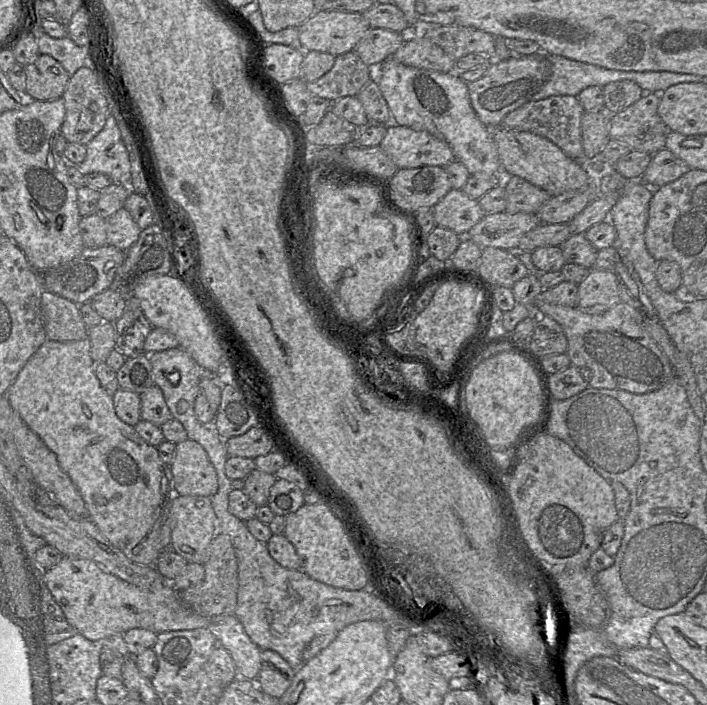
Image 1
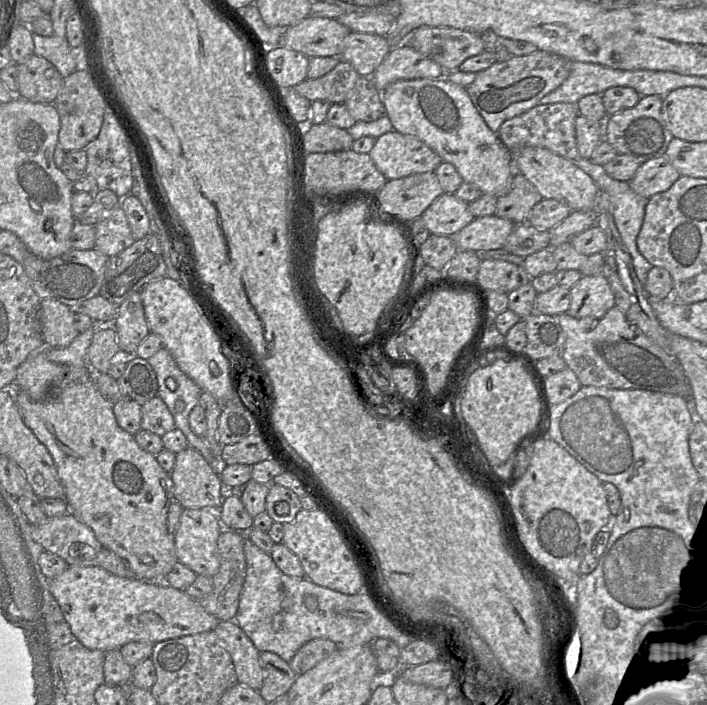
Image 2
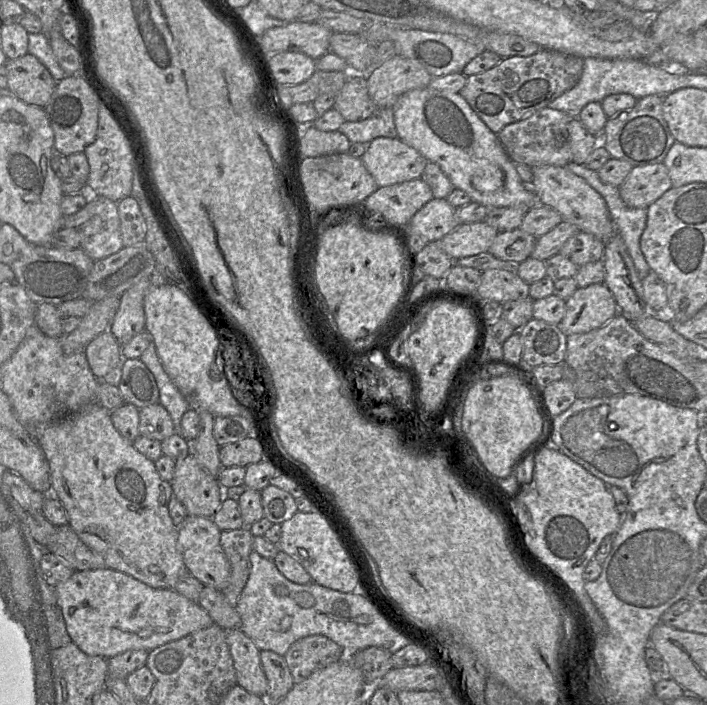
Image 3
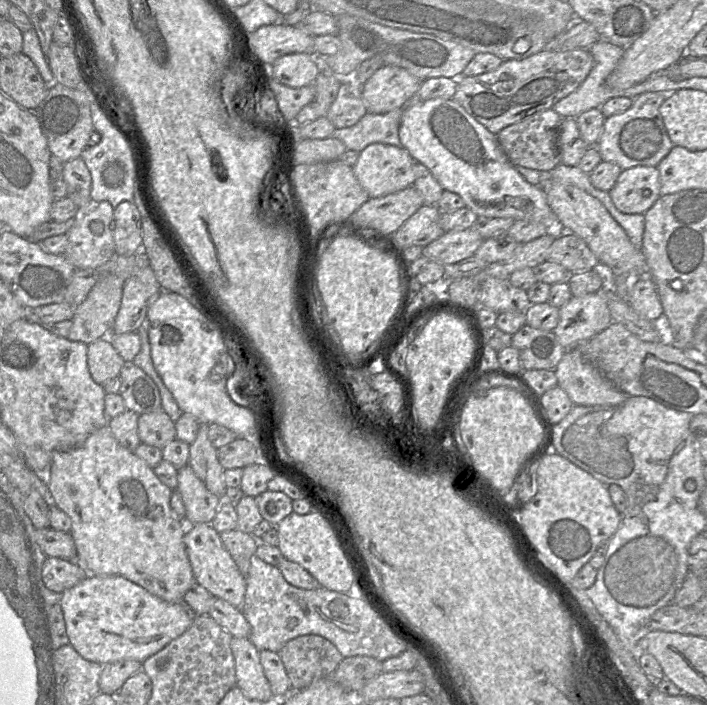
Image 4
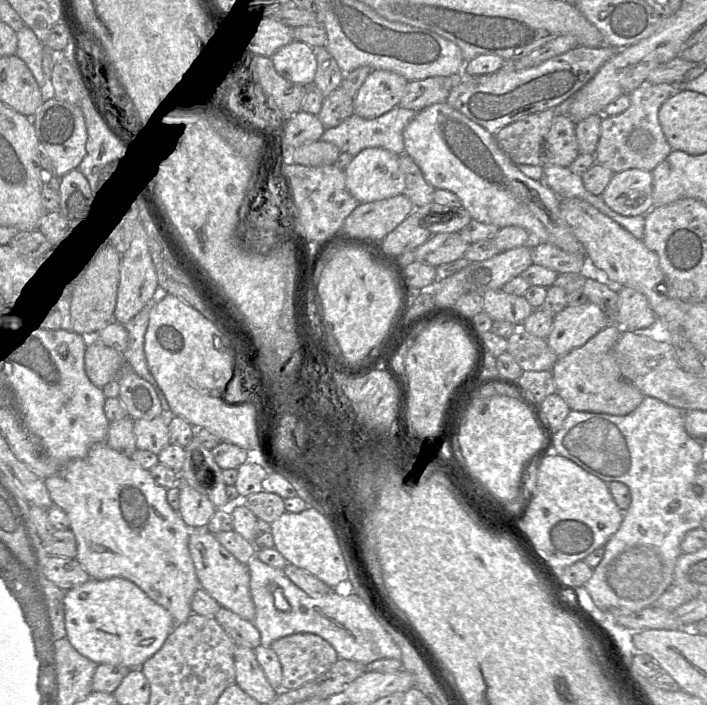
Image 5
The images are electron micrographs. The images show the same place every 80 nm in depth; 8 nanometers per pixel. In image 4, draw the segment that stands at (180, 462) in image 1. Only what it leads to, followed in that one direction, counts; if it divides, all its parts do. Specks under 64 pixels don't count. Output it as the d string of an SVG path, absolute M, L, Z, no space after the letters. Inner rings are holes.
M189 465L178 469L177 480L178 485L175 491L180 494L183 501L187 524L211 524L219 506L223 501L228 501L226 494L221 497L212 494Z

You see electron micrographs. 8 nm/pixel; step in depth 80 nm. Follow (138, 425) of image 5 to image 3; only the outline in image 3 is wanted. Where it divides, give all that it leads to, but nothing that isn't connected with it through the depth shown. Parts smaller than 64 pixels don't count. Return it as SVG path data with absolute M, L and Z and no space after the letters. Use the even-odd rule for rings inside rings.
M160 403L140 409L139 434L159 442L175 434L172 418Z

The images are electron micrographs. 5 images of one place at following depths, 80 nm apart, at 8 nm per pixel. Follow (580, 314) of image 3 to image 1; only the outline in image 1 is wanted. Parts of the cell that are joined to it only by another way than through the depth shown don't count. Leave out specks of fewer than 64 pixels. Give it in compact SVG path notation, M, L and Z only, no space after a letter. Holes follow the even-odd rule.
M590 269L578 284L577 307L590 314L601 314L620 301L613 271Z

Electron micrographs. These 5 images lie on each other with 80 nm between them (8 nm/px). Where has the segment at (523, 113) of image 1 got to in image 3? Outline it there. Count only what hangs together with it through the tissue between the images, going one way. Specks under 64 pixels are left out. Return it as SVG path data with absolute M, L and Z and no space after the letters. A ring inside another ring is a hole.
M545 107L520 121L506 125L498 133L498 139L515 164L525 164L531 168L544 165L566 166L572 161L568 132L571 118L565 112Z

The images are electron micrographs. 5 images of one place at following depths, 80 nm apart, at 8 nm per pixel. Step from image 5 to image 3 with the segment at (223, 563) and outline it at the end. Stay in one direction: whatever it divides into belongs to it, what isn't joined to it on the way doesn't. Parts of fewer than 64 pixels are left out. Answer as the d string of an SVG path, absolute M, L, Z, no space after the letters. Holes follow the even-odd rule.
M187 516L181 526L177 528L177 541L188 572L204 586L212 587L218 591L224 590L228 586L230 563L220 545L221 531L212 518Z

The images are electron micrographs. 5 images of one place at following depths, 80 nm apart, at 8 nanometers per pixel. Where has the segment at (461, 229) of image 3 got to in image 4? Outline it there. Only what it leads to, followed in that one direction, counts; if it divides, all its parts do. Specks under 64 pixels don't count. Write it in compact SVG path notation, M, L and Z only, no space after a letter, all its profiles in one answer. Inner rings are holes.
M472 228L452 230L425 246L422 255L442 265L457 263L473 256L484 240Z

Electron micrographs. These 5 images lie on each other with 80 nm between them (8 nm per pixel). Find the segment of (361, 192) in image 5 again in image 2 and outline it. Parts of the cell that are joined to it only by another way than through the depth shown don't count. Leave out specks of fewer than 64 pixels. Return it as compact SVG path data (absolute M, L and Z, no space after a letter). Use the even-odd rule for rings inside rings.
M395 130L378 138L368 153L386 180L434 172L441 157L418 138Z

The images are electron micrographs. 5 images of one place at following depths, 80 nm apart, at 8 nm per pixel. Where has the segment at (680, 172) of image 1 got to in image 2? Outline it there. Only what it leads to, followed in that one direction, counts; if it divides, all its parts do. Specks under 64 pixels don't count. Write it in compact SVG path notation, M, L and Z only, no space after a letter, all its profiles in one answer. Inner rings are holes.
M663 155L641 164L629 184L636 194L650 199L668 190L680 177L679 172Z

